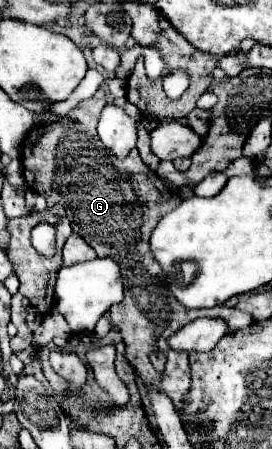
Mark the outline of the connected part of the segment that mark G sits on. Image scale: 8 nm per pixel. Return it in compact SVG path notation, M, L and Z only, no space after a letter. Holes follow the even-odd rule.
M98 89L94 97L78 105L80 121L70 121L70 117L64 117L68 121L52 123L48 129L32 137L30 147L24 147L22 159L28 179L30 171L34 177L28 187L38 191L46 199L48 209L52 209L52 205L62 205L66 209L66 217L72 221L72 231L78 233L96 251L98 257L114 257L122 265L126 297L122 303L110 307L110 317L112 323L120 329L126 343L124 359L134 367L136 375L146 387L156 385L160 393L168 395L178 415L182 417L184 401L190 389L190 367L186 353L168 349L168 337L172 337L176 329L182 329L198 317L222 317L230 323L230 331L244 329L252 325L254 319L248 313L228 305L216 305L216 309L210 311L188 313L188 309L184 309L176 301L176 297L168 293L166 283L162 283L160 279L160 263L150 251L150 235L160 217L170 213L182 199L174 197L158 179L158 175L154 175L142 163L138 149L132 149L124 159L108 155L108 149L104 149L96 133L98 117L104 105L106 95L102 89ZM80 153L84 153L84 157ZM108 173L114 175L112 181L108 181ZM154 349L168 355L164 373L158 373L148 359Z

